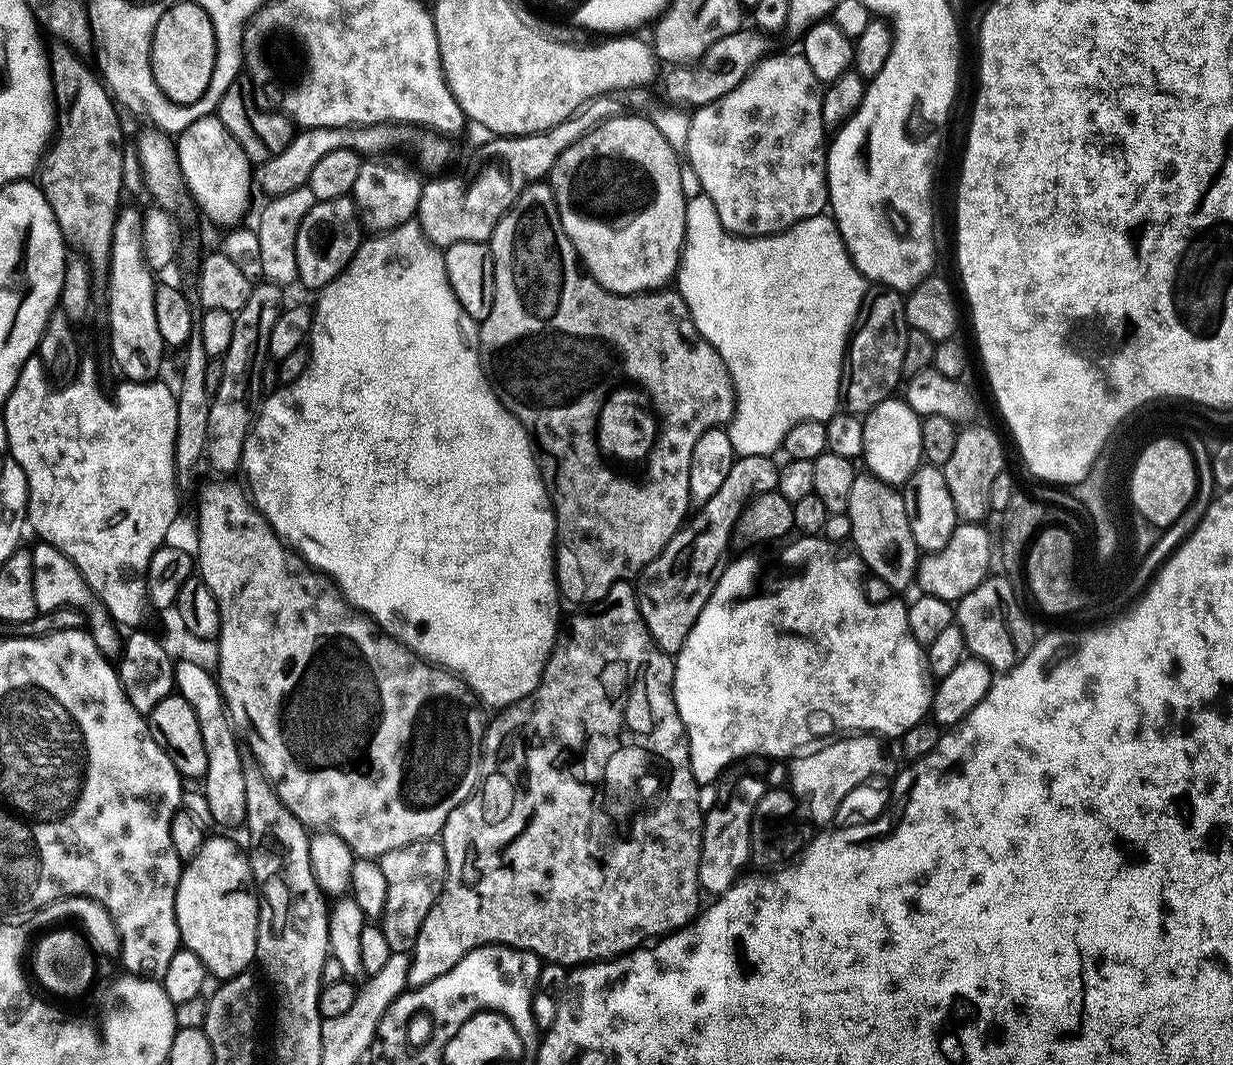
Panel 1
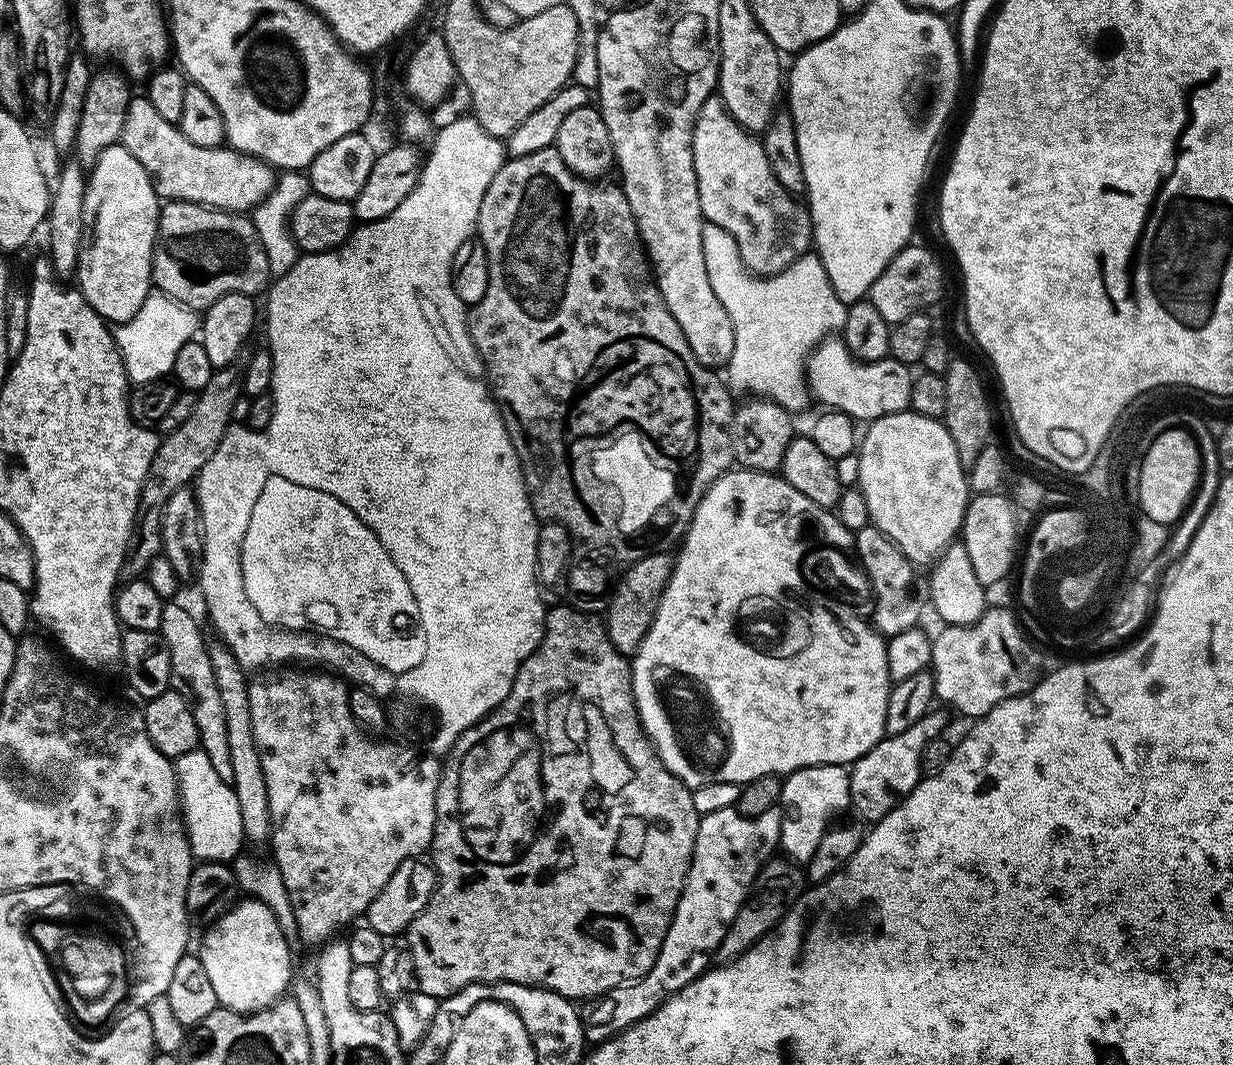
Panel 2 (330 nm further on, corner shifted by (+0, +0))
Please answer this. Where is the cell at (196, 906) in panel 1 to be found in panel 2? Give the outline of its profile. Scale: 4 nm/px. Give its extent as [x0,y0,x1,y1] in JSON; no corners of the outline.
[198,898,293,1012]

